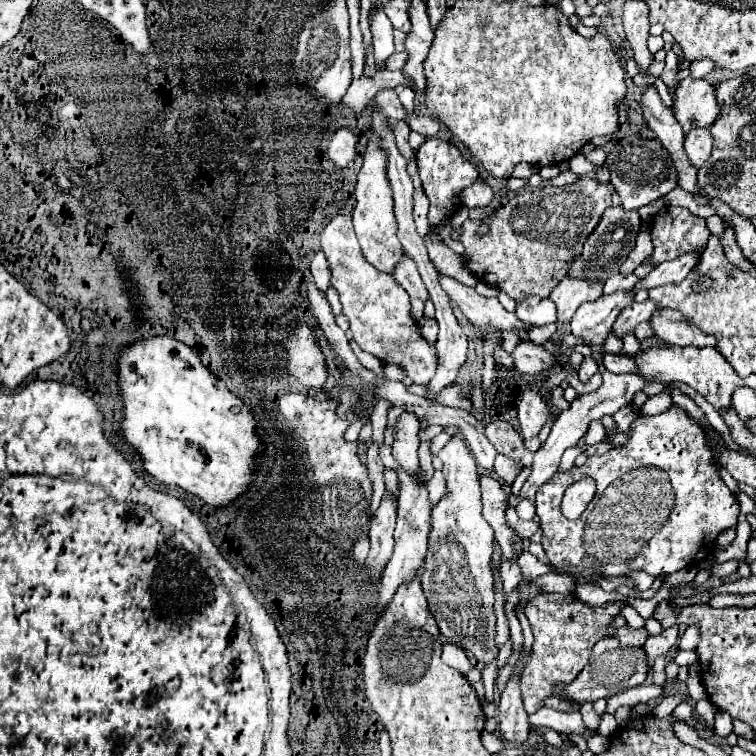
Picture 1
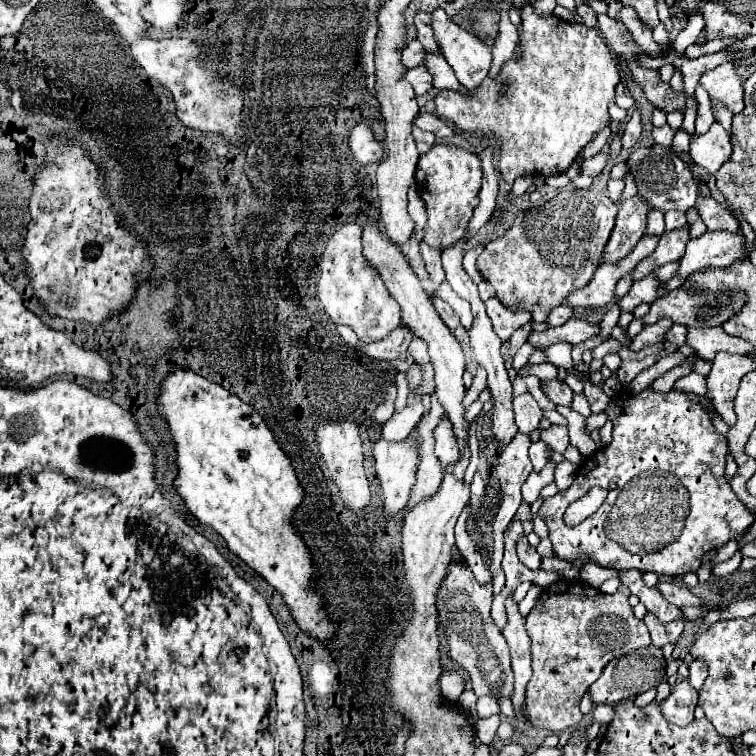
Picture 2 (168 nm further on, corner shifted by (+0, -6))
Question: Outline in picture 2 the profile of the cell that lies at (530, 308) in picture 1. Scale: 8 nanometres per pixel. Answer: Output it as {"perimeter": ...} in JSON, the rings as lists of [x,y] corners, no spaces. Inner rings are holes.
{"perimeter":[[[564,303],[564,305],[556,307],[556,309],[550,313],[548,323],[550,323],[552,327],[558,327],[558,325],[564,325],[566,321],[570,321],[574,315],[576,315],[576,313],[574,313],[574,309],[572,309],[568,303]]]}

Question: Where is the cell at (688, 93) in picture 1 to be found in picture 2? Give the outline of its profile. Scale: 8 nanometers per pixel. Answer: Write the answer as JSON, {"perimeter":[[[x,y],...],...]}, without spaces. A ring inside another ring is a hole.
{"perimeter":[[[722,63],[716,69],[710,69],[700,79],[700,85],[706,87],[710,97],[722,99],[734,113],[744,109],[744,79],[738,75],[734,63]]]}

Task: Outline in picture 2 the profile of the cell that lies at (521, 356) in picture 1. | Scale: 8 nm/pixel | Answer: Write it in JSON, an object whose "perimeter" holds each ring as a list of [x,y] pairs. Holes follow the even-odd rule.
{"perimeter":[[[552,379],[552,381],[544,381],[542,389],[544,389],[544,393],[548,395],[550,401],[554,401],[558,405],[564,405],[564,407],[570,407],[570,403],[572,403],[572,389],[566,383],[560,383],[560,381]]]}

